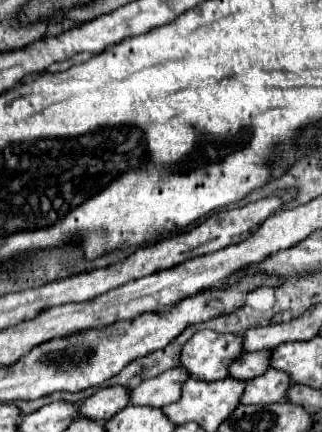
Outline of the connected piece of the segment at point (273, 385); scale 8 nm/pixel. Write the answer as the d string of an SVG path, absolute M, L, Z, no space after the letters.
M269 368L265 374L249 380L245 384L241 404L275 404L287 400L287 392L293 380L287 372Z

